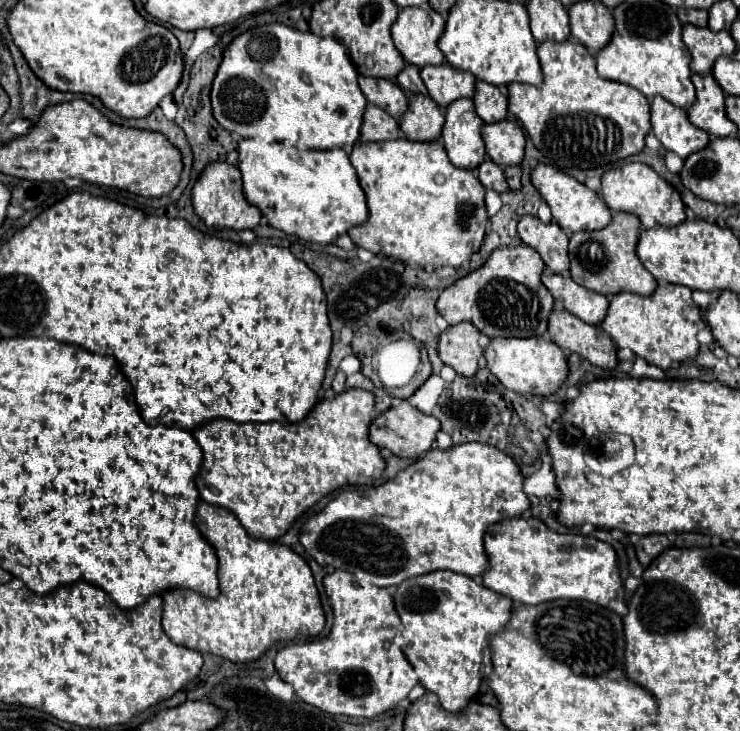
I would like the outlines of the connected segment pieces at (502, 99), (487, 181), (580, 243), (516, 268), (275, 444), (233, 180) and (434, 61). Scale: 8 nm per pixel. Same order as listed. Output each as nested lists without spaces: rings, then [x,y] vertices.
[[[477,81],[475,93],[473,93],[473,103],[475,103],[477,115],[485,123],[503,121],[507,117],[507,95],[495,85]]]
[[[485,159],[485,161],[479,163],[477,175],[479,175],[479,181],[483,183],[483,187],[495,189],[497,193],[509,191],[507,181],[505,181],[505,175],[503,175],[503,169],[499,165],[495,165],[491,159]]]
[[[615,213],[611,223],[599,231],[573,233],[569,239],[569,259],[571,259],[571,279],[591,291],[605,297],[613,297],[619,291],[629,291],[637,295],[651,295],[657,287],[655,279],[641,265],[635,247],[639,239],[639,219],[631,213]]]
[[[527,245],[497,247],[479,269],[441,291],[437,311],[449,325],[469,321],[487,337],[545,337],[553,297],[541,283],[543,267],[539,253]]]
[[[347,389],[333,399],[319,399],[307,419],[297,423],[235,423],[213,419],[193,429],[193,437],[203,451],[203,463],[195,477],[199,495],[211,505],[229,509],[247,533],[255,539],[277,539],[293,521],[319,499],[343,485],[373,483],[381,477],[385,461],[379,449],[369,441],[369,423],[373,419],[375,397],[365,389]]]
[[[223,161],[209,163],[201,171],[201,175],[193,187],[191,201],[193,201],[195,213],[205,221],[208,228],[219,227],[221,229],[235,229],[235,231],[255,229],[261,219],[261,211],[257,207],[253,207],[243,195],[239,169],[235,165],[229,165]]]
[[[429,5],[399,9],[397,21],[391,27],[391,37],[403,59],[411,65],[441,65],[443,53],[437,47],[437,37],[445,29],[445,19]]]

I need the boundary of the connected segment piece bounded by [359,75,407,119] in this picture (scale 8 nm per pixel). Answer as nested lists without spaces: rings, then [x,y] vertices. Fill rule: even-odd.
[[[359,77],[359,87],[369,103],[385,109],[391,117],[399,119],[403,111],[407,111],[407,97],[389,79],[373,79],[373,77]]]

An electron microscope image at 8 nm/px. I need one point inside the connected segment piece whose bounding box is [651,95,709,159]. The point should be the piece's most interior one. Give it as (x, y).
(669, 123)

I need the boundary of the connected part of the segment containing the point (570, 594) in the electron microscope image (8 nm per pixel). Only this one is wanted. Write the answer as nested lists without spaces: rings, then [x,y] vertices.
[[[537,517],[503,519],[491,525],[483,543],[491,565],[487,567],[487,573],[483,573],[481,585],[509,597],[517,605],[537,605],[553,599],[585,599],[597,605],[607,605],[611,599],[617,597],[617,591],[623,587],[617,567],[617,555],[611,545],[597,541],[595,537],[555,533]]]

